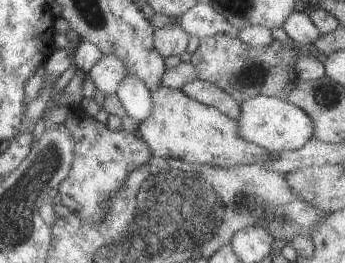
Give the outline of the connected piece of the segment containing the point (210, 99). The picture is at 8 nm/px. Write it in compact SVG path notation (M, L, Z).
M194 79L179 89L196 102L217 108L229 119L236 120L238 118L240 103L209 82Z

